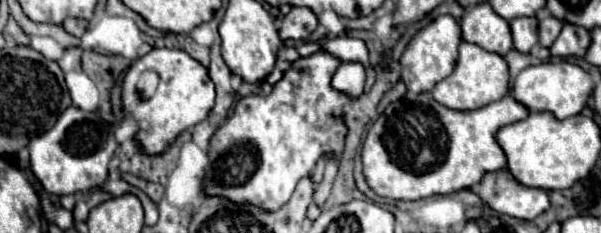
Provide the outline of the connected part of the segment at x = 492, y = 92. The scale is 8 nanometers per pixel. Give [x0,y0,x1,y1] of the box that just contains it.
[432,42,510,110]

